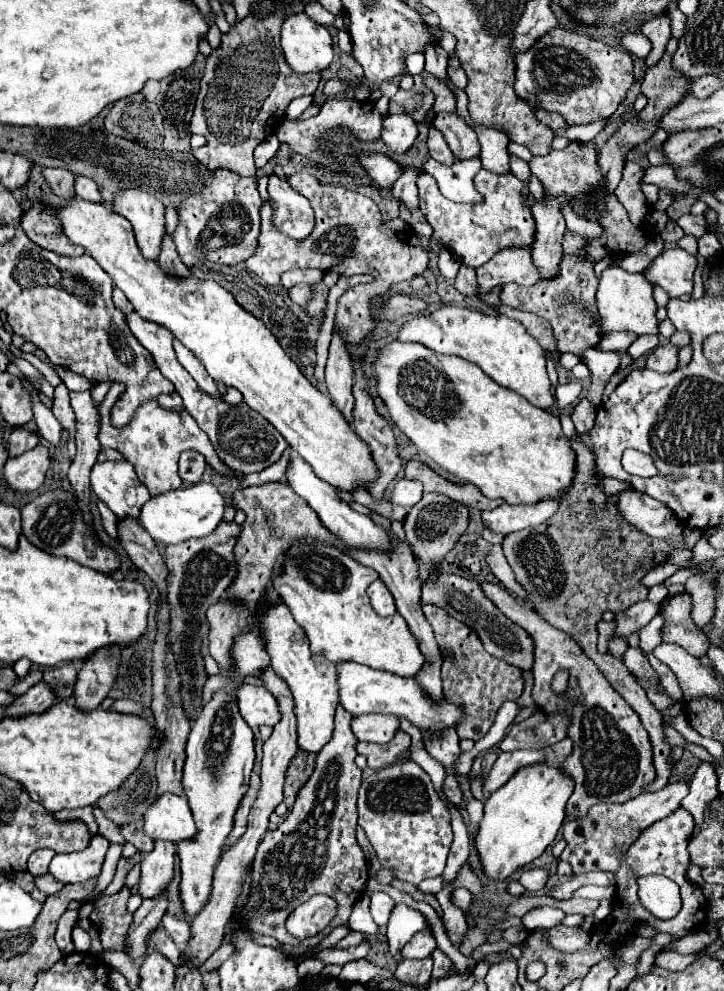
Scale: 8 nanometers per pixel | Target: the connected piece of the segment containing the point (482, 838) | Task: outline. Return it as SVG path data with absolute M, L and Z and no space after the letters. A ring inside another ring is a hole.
M539 763L517 771L513 779L491 793L485 799L485 815L475 835L475 849L479 853L483 873L493 881L503 881L537 859L557 837L571 791L573 783L569 777L561 775L561 769Z

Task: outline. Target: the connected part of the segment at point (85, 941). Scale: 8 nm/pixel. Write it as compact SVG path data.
M81 927L73 929L73 945L75 945L75 951L79 951L79 953L89 951L89 947L91 947L91 939Z

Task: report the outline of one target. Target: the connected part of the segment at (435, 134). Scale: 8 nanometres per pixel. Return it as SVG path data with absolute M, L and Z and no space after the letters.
M435 127L429 129L429 141L427 141L427 143L429 143L431 157L433 157L435 161L439 161L439 163L443 163L443 165L455 163L455 157L453 157L453 153L449 151L449 147L447 147L443 135L441 135Z

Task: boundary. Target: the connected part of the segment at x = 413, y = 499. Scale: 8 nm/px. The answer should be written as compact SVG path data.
M401 479L393 491L393 503L403 505L403 507L413 507L423 495L421 483L413 479Z

